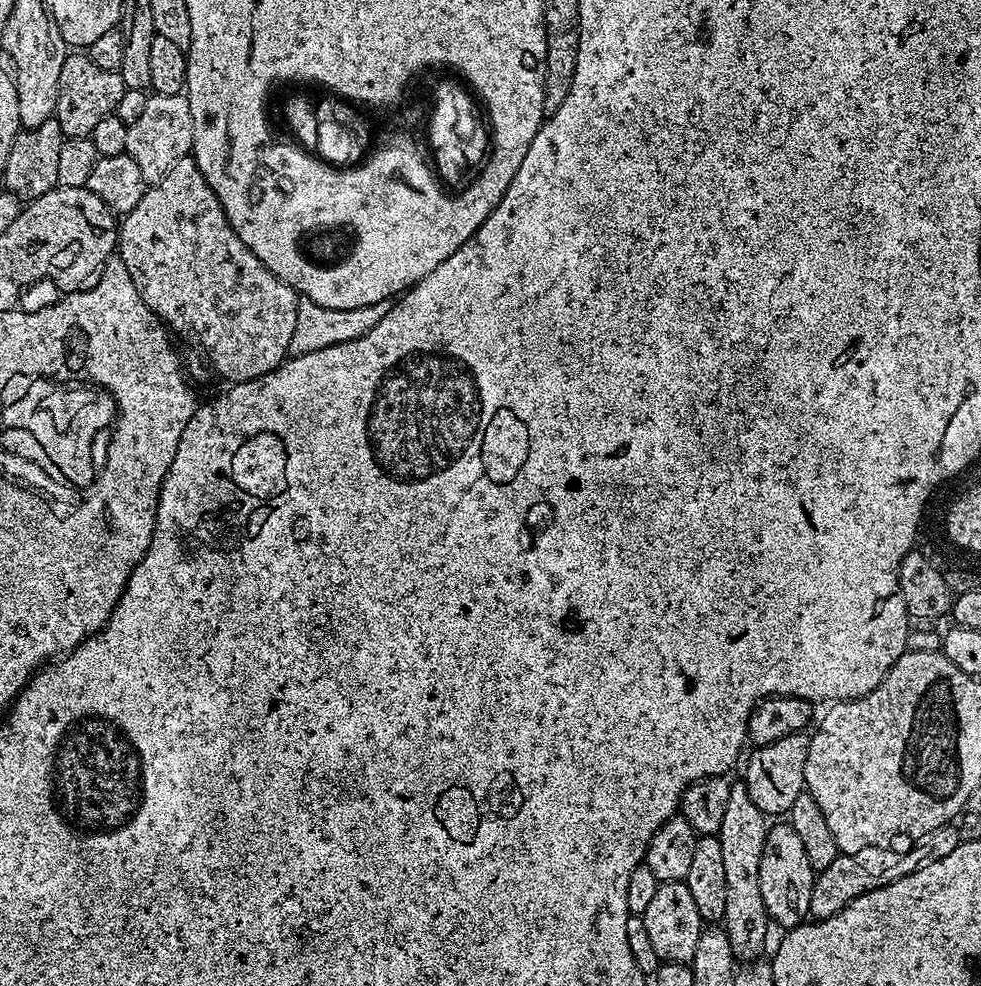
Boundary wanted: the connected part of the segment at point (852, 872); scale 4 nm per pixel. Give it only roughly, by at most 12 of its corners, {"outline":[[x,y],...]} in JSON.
{"outline":[[944,824],[930,852],[903,853],[876,874],[841,854],[812,881],[808,915],[825,920],[854,898],[910,875],[961,843]]}

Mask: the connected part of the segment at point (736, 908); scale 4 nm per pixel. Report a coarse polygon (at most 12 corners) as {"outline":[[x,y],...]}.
{"outline":[[733,783],[718,835],[733,956],[765,955],[758,870],[768,829]]}

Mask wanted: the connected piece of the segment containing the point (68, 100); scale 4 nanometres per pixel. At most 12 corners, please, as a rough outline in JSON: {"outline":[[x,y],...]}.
{"outline":[[65,55],[54,119],[91,137],[115,113],[119,72]]}

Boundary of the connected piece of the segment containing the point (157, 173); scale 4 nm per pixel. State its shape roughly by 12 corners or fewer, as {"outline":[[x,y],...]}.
{"outline":[[149,95],[126,154],[157,184],[192,151],[187,95]]}

